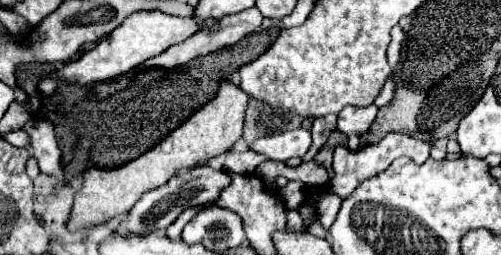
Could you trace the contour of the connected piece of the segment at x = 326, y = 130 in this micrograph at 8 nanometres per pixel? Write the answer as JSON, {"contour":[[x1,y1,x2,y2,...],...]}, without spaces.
{"contour":[[326,115,326,117,318,117,314,119,314,125,312,125,312,145,308,149,308,153,302,157,304,161,312,161,314,155,320,151,320,147,326,143,326,139,330,137,330,133,336,129,336,121,338,117,336,115]]}

